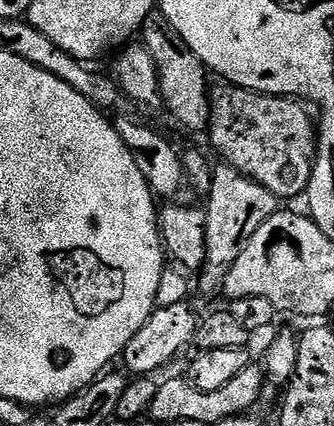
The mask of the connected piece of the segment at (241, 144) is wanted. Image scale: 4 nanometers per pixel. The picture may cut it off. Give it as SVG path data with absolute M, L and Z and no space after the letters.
M234 85L224 86L224 91L214 96L211 101L211 121L209 136L215 151L224 155L230 166L238 168L247 175L265 185L276 199L286 201L304 194L311 184L311 174L315 169L317 156L317 119L312 108L306 102L285 95L262 95L259 91L250 91Z

